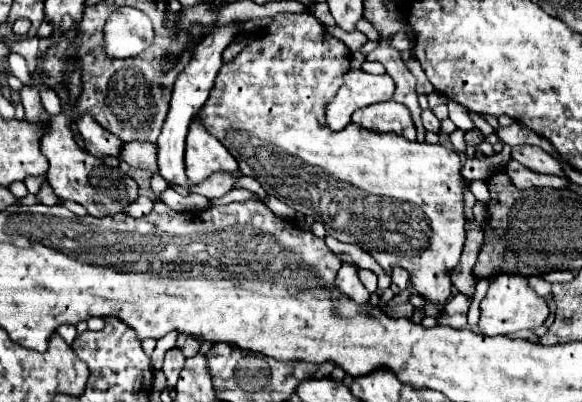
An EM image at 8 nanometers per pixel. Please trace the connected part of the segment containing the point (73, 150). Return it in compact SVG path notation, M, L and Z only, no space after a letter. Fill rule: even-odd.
M61 109L57 117L51 117L49 131L41 141L41 151L49 159L49 171L47 179L55 191L55 195L61 201L75 201L87 209L89 215L93 217L107 217L115 213L125 213L127 203L133 203L139 193L137 193L137 183L127 177L119 167L109 167L103 161L91 157L85 149L81 149L73 133L69 129L69 109Z

